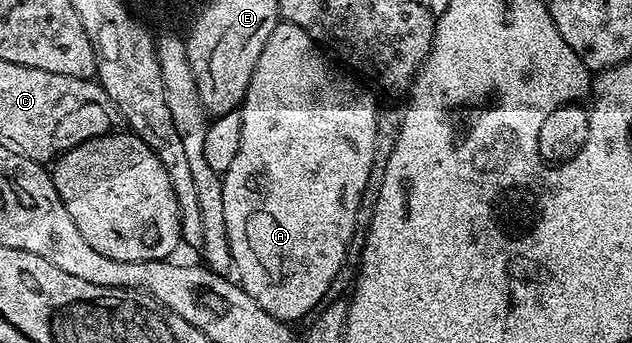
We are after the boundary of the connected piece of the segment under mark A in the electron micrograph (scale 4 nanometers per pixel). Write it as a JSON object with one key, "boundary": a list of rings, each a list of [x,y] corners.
{"boundary":[[[283,19],[276,24],[274,31],[270,31],[270,39],[266,39],[266,47],[262,47],[243,104],[238,109],[242,119],[242,143],[238,147],[238,155],[234,155],[234,163],[230,163],[228,170],[222,174],[226,235],[229,237],[232,268],[238,278],[238,284],[246,291],[246,295],[250,295],[250,299],[254,299],[254,303],[258,303],[258,307],[262,307],[262,311],[285,323],[296,323],[299,317],[307,318],[325,300],[326,291],[329,290],[334,275],[349,260],[348,248],[351,247],[352,236],[356,233],[360,200],[368,189],[368,180],[371,179],[372,168],[376,165],[376,101],[372,98],[373,90],[363,89],[355,76],[349,75],[343,68],[335,69],[324,56],[325,50],[310,34],[302,31],[302,27]]]}

